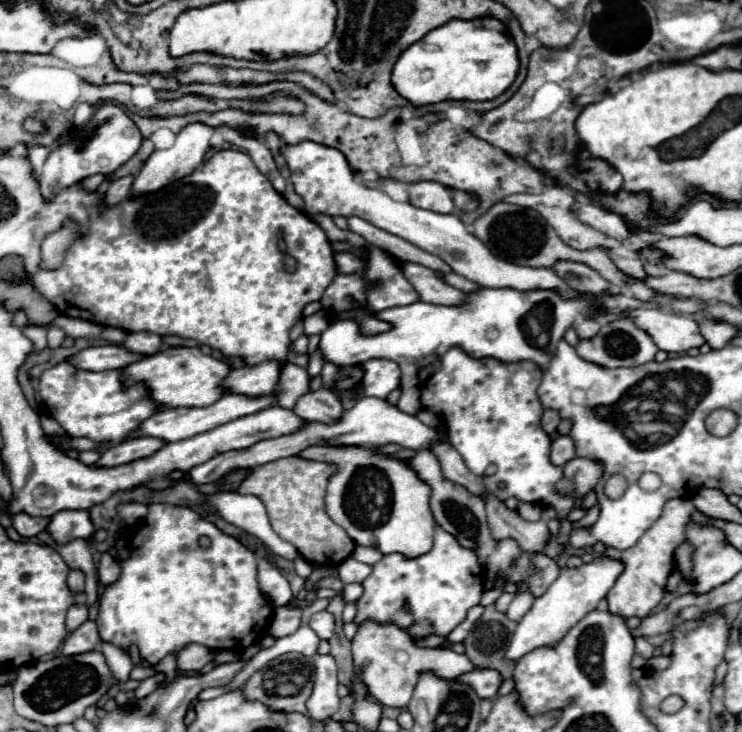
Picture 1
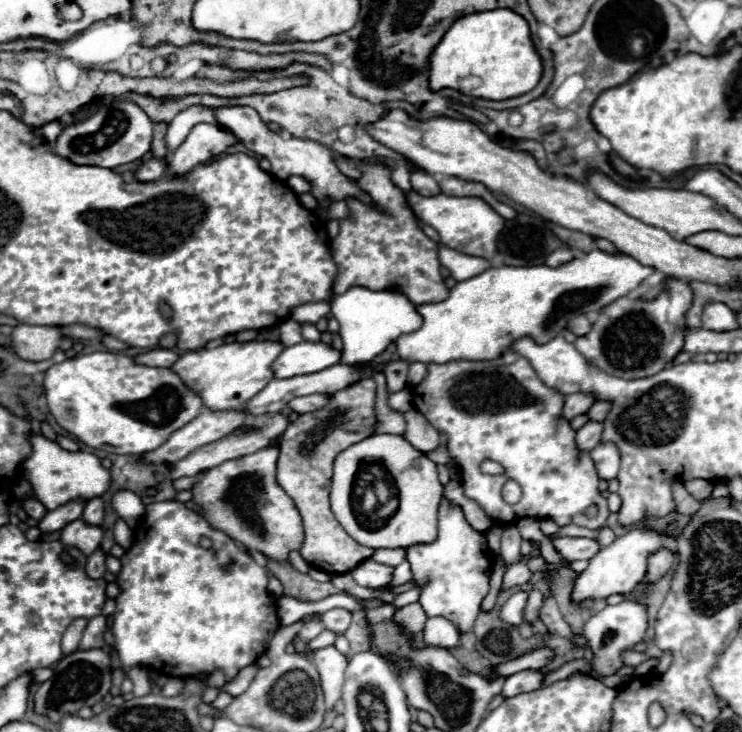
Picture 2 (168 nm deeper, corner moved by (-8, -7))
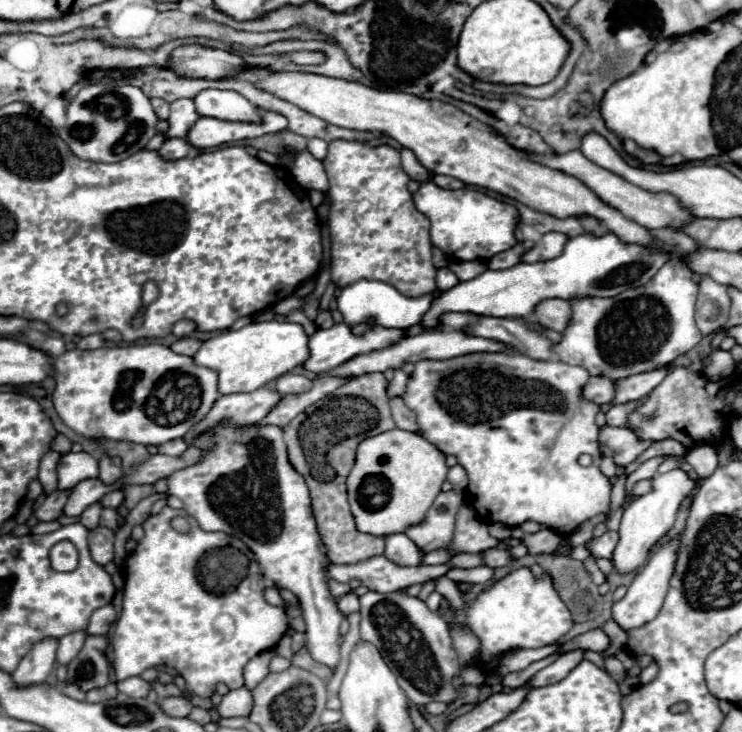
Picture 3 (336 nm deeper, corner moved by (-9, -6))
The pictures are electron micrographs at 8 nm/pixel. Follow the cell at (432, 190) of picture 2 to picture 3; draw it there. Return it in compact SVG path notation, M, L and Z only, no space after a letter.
M401 149L401 163L403 163L405 173L419 183L421 183L421 179L425 179L425 175L429 175L429 171L419 163L419 159L415 157L415 153L411 149Z

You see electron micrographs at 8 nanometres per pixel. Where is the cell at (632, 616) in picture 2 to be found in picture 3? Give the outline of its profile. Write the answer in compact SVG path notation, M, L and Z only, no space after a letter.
M675 537L671 539L669 543L661 545L655 553L651 553L649 561L645 563L645 567L639 571L639 575L633 579L633 583L629 585L629 591L627 595L617 601L613 605L613 619L619 623L621 629L629 631L633 627L641 627L643 623L651 621L657 611L661 609L663 605L663 599L667 595L667 589L669 589L669 581L675 573L675 563L677 563L677 553L679 553L679 545L681 545L681 537Z

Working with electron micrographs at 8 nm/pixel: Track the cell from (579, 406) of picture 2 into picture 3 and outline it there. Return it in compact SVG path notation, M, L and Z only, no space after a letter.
M603 375L591 377L583 389L583 395L585 395L585 399L589 399L597 405L611 403L615 397L615 381L609 377L603 377Z

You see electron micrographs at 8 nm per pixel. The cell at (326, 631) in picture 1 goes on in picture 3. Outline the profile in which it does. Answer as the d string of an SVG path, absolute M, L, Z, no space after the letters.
M353 591L347 593L347 595L343 595L343 597L339 599L339 609L341 609L345 615L349 615L349 613L353 613L353 611L359 611L359 595L355 595Z

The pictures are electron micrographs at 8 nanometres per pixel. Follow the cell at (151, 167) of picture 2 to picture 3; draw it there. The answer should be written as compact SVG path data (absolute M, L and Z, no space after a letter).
M167 139L165 145L159 149L163 159L183 159L191 151L191 145L185 139Z

